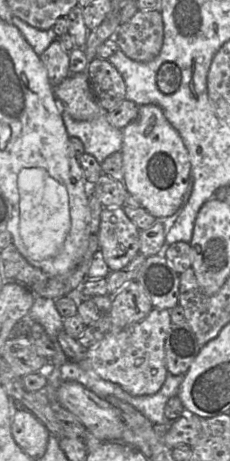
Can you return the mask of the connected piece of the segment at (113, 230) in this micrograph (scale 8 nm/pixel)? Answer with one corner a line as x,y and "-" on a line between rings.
103,207
99,250
111,272
123,269
139,253
140,232
122,207

